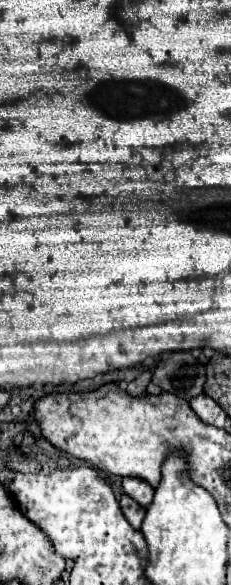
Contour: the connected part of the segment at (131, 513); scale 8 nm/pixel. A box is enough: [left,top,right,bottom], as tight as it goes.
[120,494,146,530]

